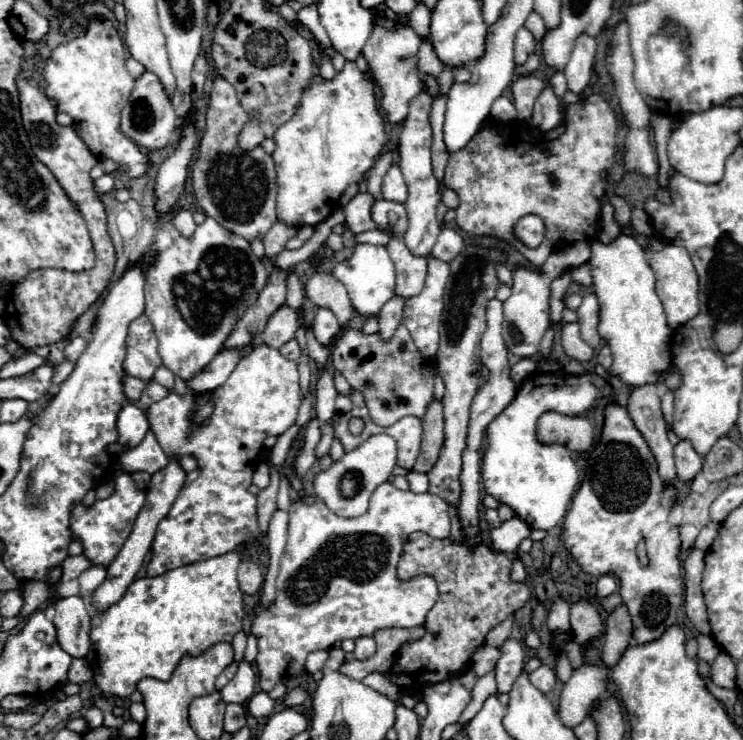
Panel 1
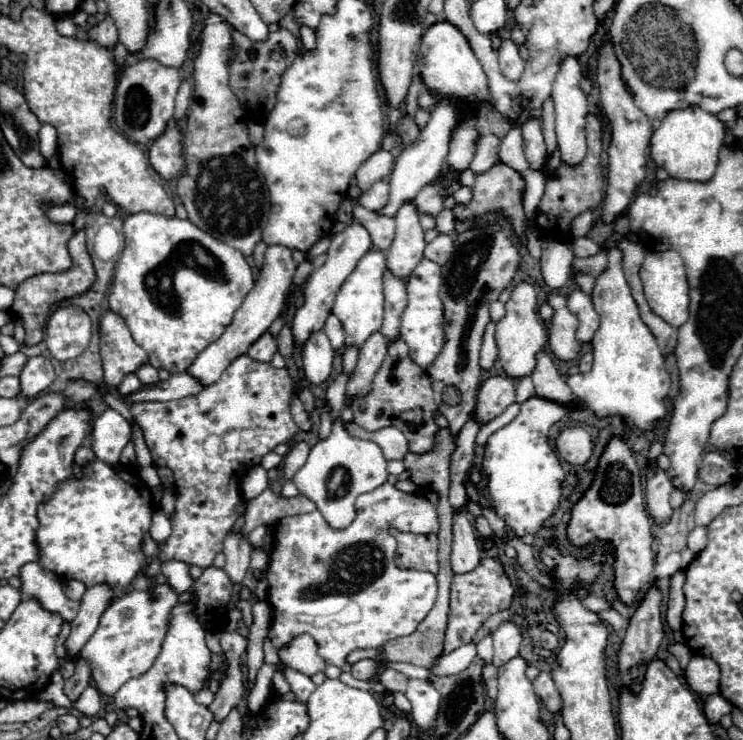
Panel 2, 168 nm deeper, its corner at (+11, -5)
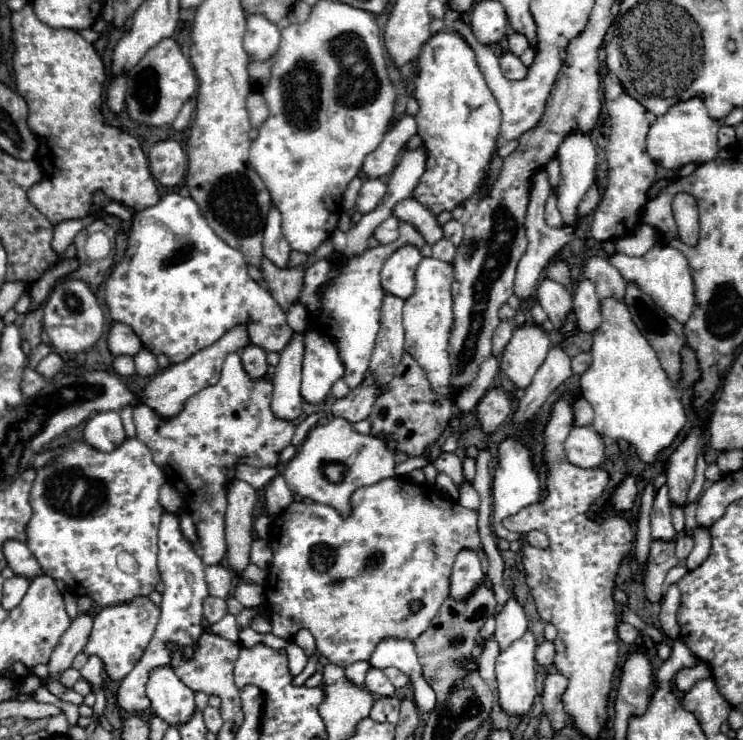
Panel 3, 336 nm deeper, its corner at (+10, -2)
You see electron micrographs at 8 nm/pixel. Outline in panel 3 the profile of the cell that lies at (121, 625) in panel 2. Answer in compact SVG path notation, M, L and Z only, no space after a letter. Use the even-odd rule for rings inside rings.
M134 598L132 602L126 602L126 604L106 606L102 612L98 612L94 616L94 626L92 626L88 644L84 646L84 652L100 656L108 676L112 680L122 680L142 658L142 654L154 634L158 616L160 616L158 606L154 606L148 598Z

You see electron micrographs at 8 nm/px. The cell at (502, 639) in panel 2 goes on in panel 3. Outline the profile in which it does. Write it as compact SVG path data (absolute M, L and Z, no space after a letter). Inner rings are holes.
M510 596L504 604L504 608L496 614L496 634L500 648L506 648L510 642L518 640L528 630L528 620L524 614L524 608L516 600L516 596Z

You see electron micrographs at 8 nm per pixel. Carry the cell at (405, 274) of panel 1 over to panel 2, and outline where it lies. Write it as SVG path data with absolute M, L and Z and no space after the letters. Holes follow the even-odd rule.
M385 271L383 277L383 291L385 291L385 317L381 333L387 335L387 339L395 339L399 335L399 319L403 309L407 307L407 277L395 277Z

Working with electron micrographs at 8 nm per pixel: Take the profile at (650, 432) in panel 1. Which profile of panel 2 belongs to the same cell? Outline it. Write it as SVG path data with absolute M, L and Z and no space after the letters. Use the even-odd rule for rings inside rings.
M647 465L647 507L657 523L667 523L673 513L669 505L671 487L671 479L661 467L651 469L651 465Z

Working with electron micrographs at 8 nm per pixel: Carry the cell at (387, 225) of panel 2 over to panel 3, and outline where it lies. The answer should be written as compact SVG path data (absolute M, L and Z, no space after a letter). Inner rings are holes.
M394 216L386 218L376 230L374 230L374 238L380 242L380 244L388 244L388 242L394 242L398 238L398 220Z

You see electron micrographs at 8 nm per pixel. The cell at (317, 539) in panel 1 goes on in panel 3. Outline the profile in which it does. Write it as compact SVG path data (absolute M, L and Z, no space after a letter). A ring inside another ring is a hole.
M386 478L382 482L376 482L372 486L364 486L364 488L358 488L352 498L350 498L350 504L352 504L352 512L350 516L342 516L336 508L332 506L326 506L326 504L306 504L306 502L294 502L290 504L278 518L274 518L272 522L272 530L270 530L270 546L272 546L272 552L274 552L274 558L272 558L272 564L270 564L270 570L268 570L268 578L266 578L266 584L264 584L264 596L266 596L266 602L268 602L268 608L270 608L270 622L272 622L272 634L274 636L280 636L280 638L286 638L286 640L292 640L294 634L302 628L310 630L312 636L316 638L316 648L318 652L328 658L328 662L332 664L338 664L342 668L358 662L358 660L368 660L370 654L374 652L376 644L384 638L408 638L408 640L416 640L432 622L432 618L438 614L442 602L448 598L448 590L450 590L450 570L452 570L452 564L458 556L460 550L480 550L482 544L480 544L480 536L478 536L478 512L476 510L468 510L464 506L460 506L456 500L440 494L434 486L428 486L428 484L414 484L412 480L406 480L406 478ZM410 600L422 600L424 602L424 608L416 614L410 614L408 610L408 604Z

